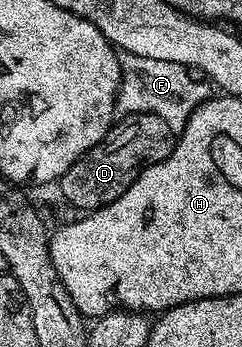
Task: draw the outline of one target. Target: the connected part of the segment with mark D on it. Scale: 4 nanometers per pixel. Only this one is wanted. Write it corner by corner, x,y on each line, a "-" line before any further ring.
142,112
139,115
128,115
119,118
111,126
110,132
97,145
88,149
88,153
81,155
62,174
61,179
56,184
57,190
62,190
63,197
72,206
79,207
79,212
99,211
104,205
116,201
116,197
120,197
120,193
124,193
124,189
128,189
132,185
132,181
136,181
136,177
144,168
149,167
151,163
161,161
164,157
168,157
172,153
175,142
176,136
172,129
160,117
154,116
152,113

